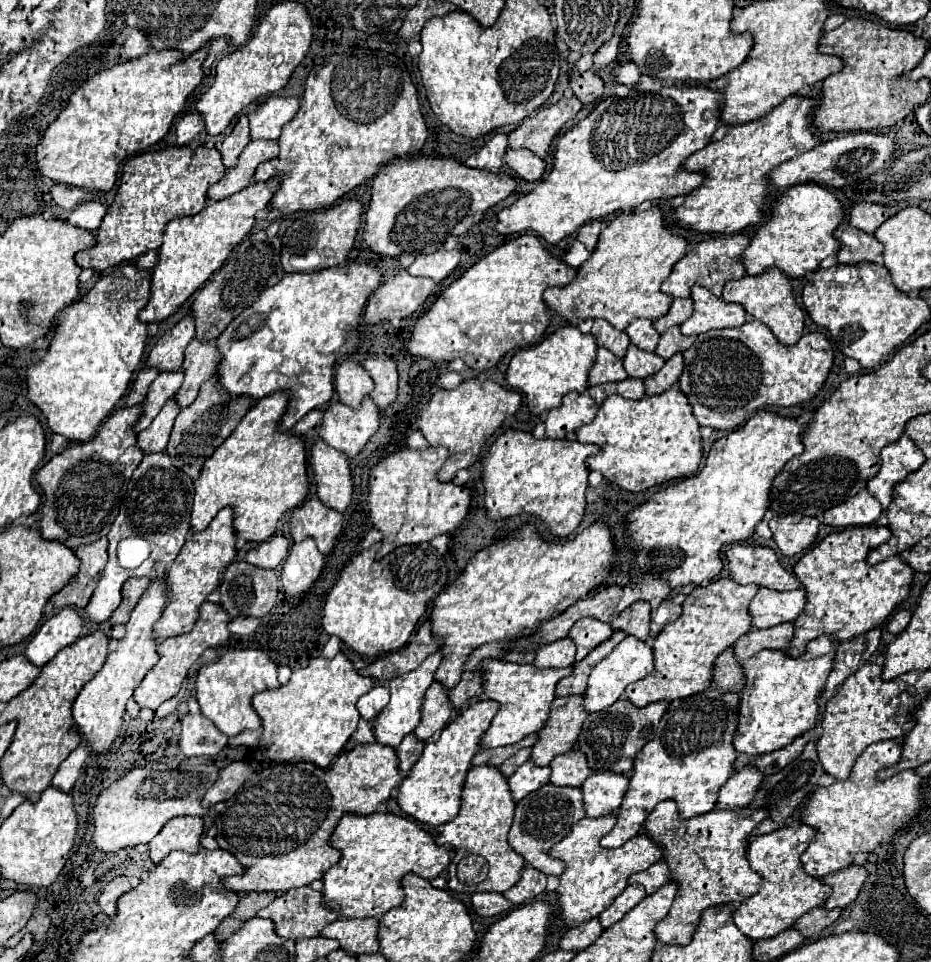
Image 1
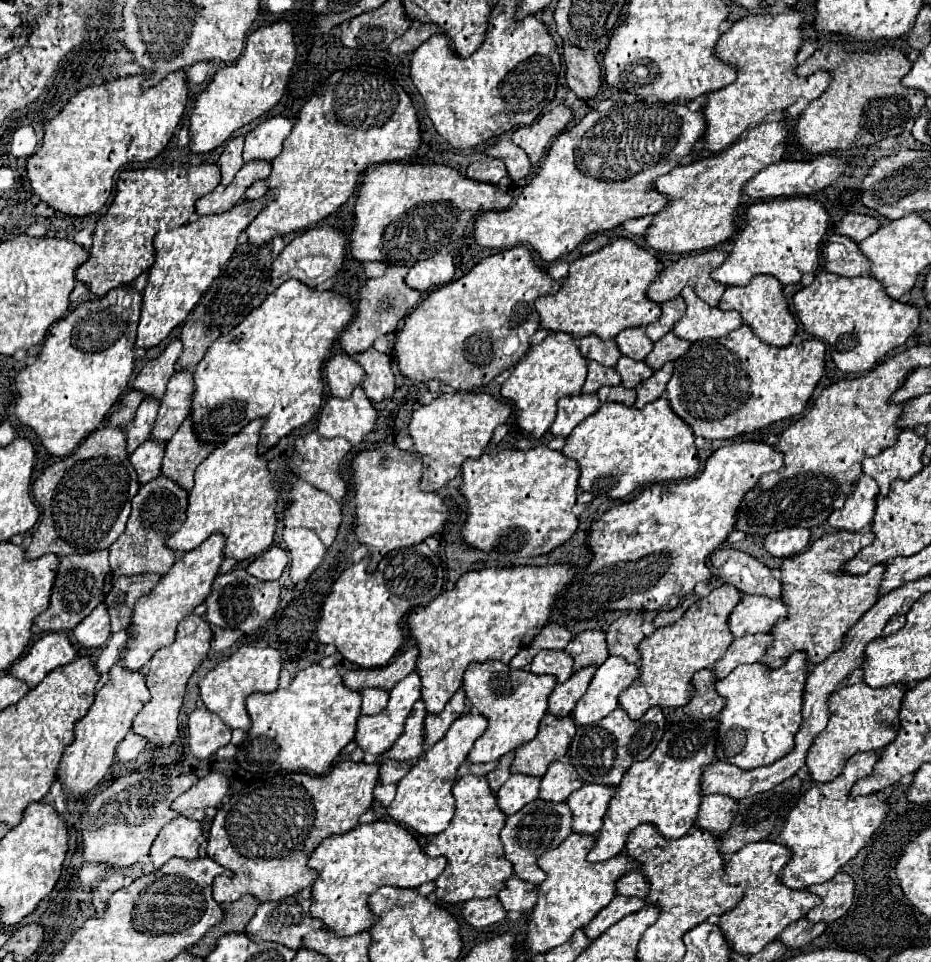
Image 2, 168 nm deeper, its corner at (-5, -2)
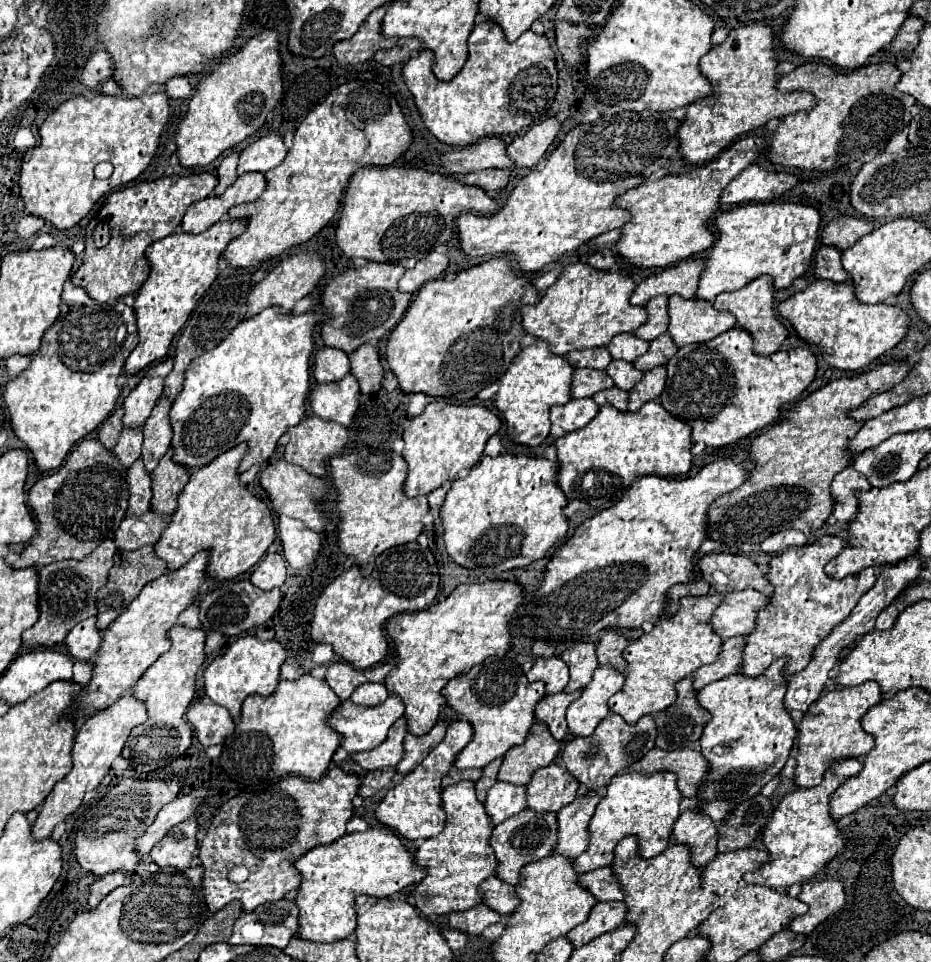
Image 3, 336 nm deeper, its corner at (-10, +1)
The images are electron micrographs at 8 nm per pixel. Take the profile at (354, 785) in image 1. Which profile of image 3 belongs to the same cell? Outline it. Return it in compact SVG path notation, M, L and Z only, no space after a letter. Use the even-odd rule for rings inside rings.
M334 767L318 781L290 775L270 785L266 791L242 793L228 799L214 815L200 847L200 865L204 867L204 895L208 909L218 911L232 901L240 901L244 911L254 911L258 905L282 899L290 891L298 889L302 877L294 867L294 861L318 845L334 843L346 833L346 823L352 819L354 811L352 799L358 795L360 781L360 775L344 773L340 767Z

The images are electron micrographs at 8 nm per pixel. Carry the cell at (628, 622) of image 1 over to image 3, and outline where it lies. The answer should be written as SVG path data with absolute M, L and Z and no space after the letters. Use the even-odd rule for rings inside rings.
M610 629L604 633L604 637L598 641L598 661L600 665L612 665L618 671L626 673L628 671L628 661L624 661L622 657L622 649L628 645L628 639L618 633L616 629Z

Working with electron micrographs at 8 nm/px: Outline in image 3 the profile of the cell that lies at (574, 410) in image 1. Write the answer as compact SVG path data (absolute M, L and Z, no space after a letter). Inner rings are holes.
M592 397L572 399L566 405L554 405L550 409L550 421L552 425L562 427L564 431L576 431L586 427L594 419L598 409L600 407L596 405L596 401L592 401Z

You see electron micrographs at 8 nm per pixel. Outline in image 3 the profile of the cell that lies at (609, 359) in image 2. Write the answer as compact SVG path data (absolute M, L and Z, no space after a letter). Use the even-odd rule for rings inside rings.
M596 347L596 349L580 349L580 351L570 351L566 359L574 367L592 367L592 369L606 369L608 363L612 361L612 355L608 355L606 347Z

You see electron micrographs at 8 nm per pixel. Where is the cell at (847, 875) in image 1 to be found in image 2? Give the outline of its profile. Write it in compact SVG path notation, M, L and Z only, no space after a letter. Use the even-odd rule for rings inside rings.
M835 874L829 882L817 884L817 886L809 886L807 888L811 894L817 894L821 898L821 904L817 908L811 908L805 916L805 920L817 924L817 922L833 922L837 918L841 918L851 902L853 902L853 892L855 892L855 884L851 884L851 876L847 874Z

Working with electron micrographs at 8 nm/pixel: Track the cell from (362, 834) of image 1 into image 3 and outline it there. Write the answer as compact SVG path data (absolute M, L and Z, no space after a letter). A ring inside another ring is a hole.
M386 827L346 833L326 847L308 851L294 865L302 873L296 897L300 909L300 937L320 943L338 941L356 931L354 899L358 895L390 897L424 879L424 869L414 863L414 855L402 839Z

